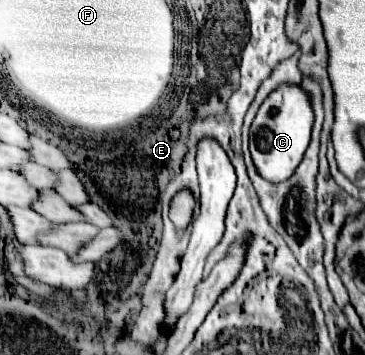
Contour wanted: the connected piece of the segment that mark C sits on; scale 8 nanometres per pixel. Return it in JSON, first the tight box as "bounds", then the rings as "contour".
{"bounds":[250,84,314,184],"contour":[[[284,84],[264,100],[250,126],[250,154],[256,172],[264,180],[272,184],[286,182],[296,172],[296,166],[300,164],[310,142],[312,122],[314,114],[310,108],[310,100],[300,86]]]}

